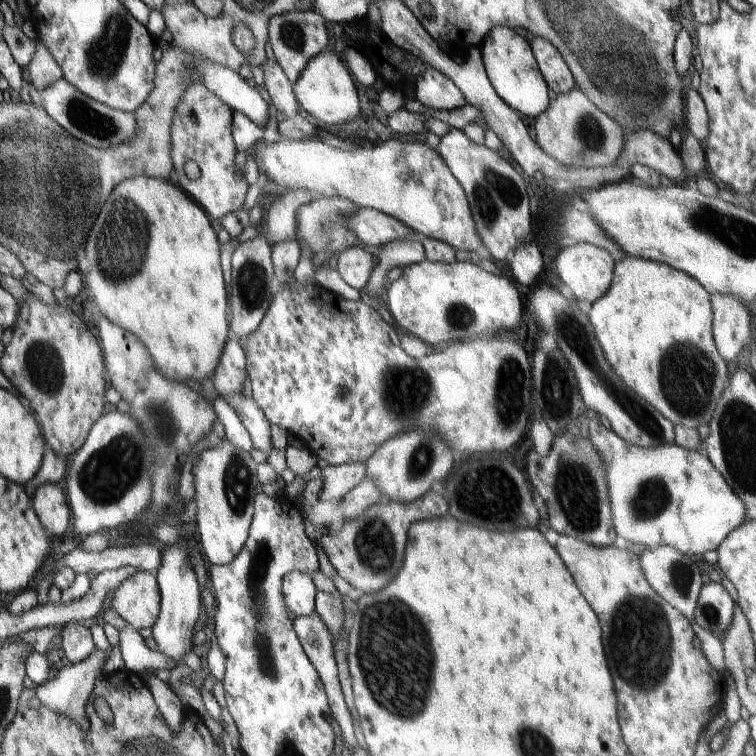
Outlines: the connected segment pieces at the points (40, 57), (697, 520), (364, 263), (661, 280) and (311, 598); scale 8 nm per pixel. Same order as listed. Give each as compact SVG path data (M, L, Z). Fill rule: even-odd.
M36 39L36 54L27 69L30 74L29 83L40 93L50 84L63 79L63 72L56 59L48 52L48 48L40 42L40 39Z
M595 415L590 416L588 424L588 440L600 454L606 470L614 530L629 545L644 544L647 548L670 546L676 552L700 559L707 550L716 550L730 532L746 521L744 502L740 500L740 496L734 494L734 490L726 484L720 471L712 466L705 454L686 450L676 443L654 448L628 444L614 430L603 426Z
M351 246L340 251L336 268L340 278L356 290L363 290L374 268L370 253L360 247Z
M627 256L615 263L614 278L612 278L610 288L604 293L604 296L601 296L596 302L591 303L592 308L587 314L588 320L590 320L593 326L595 336L602 348L602 352L604 352L610 368L616 372L616 376L618 376L628 388L631 388L638 396L656 408L668 422L671 422L673 425L684 426L684 428L699 429L708 425L712 414L715 413L714 410L720 400L720 396L722 396L729 382L731 373L730 370L728 370L728 363L725 362L717 350L712 336L713 310L710 295L698 280L694 280L692 276L688 276L685 272L676 270L676 268L672 268L672 266L668 266L668 264L640 257Z
M294 570L281 580L283 600L297 617L312 616L315 611L316 587L310 573Z

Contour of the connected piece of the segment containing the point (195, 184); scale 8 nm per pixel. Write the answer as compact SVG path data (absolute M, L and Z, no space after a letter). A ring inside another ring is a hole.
M192 82L174 110L170 156L176 170L177 182L206 214L220 221L223 216L244 206L249 190L248 182L236 166L236 146L233 140L233 110L210 92L201 82ZM192 160L200 168L200 177L190 180L184 173L184 164Z

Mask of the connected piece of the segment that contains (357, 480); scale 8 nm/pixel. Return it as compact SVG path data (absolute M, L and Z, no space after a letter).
M343 464L342 466L324 467L322 489L318 494L320 501L342 500L350 490L356 488L367 475L365 464Z

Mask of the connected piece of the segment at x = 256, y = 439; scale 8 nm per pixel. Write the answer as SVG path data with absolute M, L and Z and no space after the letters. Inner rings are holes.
M240 392L240 394L230 394L226 398L222 396L222 400L226 400L228 404L233 405L240 422L244 424L244 428L251 436L253 446L269 455L272 449L272 444L270 444L271 424L253 398L246 398Z

